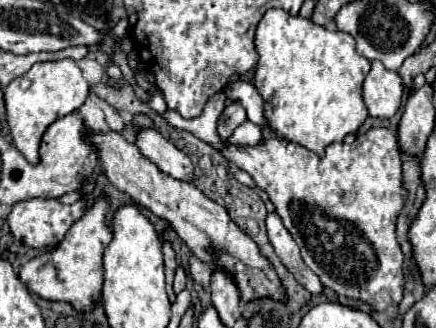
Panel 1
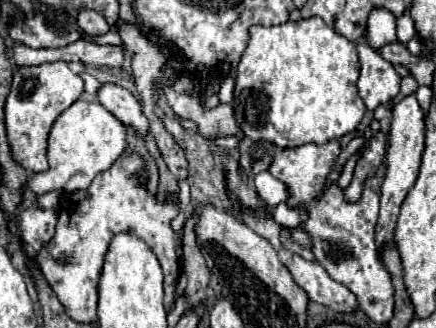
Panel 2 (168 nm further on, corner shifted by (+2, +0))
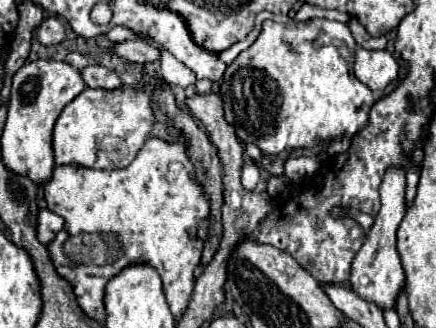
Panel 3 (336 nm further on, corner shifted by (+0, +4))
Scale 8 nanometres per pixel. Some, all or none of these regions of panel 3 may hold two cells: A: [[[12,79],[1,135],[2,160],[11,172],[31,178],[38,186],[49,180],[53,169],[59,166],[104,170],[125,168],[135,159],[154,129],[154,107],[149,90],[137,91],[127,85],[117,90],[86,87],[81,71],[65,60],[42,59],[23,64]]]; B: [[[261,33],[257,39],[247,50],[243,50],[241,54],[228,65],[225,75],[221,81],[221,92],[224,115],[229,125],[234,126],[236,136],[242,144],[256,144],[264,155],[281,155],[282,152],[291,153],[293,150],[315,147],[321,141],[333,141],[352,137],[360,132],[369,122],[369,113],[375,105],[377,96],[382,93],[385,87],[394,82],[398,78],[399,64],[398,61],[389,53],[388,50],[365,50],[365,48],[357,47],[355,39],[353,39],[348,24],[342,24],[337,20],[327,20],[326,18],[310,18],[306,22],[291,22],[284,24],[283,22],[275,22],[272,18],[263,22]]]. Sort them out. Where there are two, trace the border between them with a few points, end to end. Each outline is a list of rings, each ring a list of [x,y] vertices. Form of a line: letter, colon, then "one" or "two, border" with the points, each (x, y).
A: two, border (86, 87), (60, 112), (55, 120), (51, 134), (51, 147), (53, 163), (56, 166)
B: two, border (358, 47), (354, 53), (353, 73), (377, 95)

